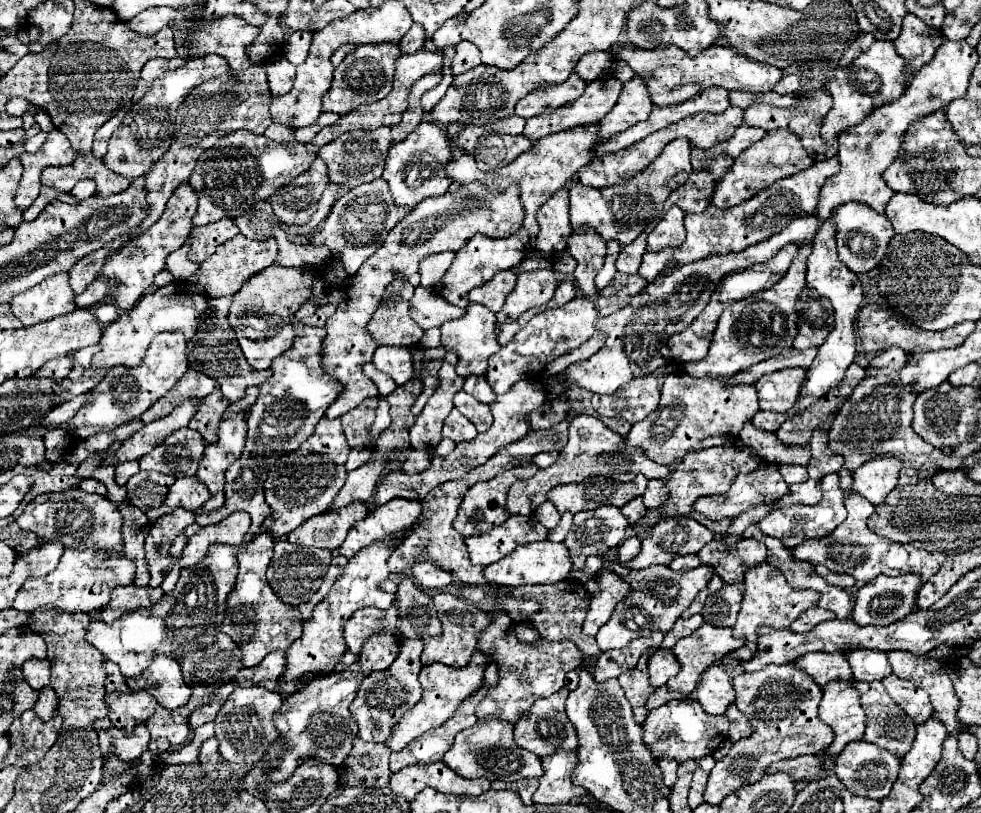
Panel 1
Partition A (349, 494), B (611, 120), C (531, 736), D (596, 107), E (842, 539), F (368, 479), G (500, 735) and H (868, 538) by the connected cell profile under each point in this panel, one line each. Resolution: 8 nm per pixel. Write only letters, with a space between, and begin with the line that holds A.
A F
B
C
D
E H
G

